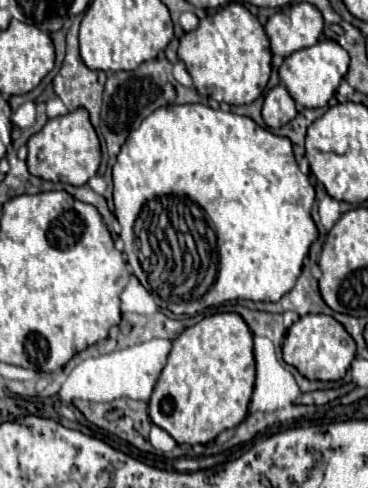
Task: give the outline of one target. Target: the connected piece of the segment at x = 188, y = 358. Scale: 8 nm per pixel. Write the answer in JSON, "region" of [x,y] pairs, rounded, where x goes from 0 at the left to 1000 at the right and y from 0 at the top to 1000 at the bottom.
{"region":[[[587,641],[500,674],[467,699],[467,719],[402,826],[408,859],[489,912],[554,912],[668,855],[685,793],[685,678],[647,641]]]}

